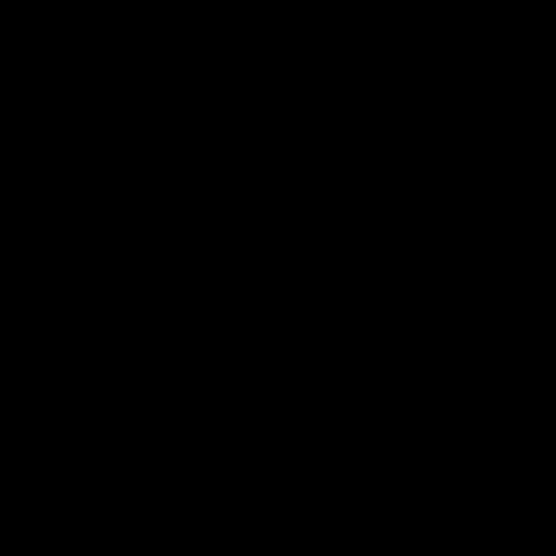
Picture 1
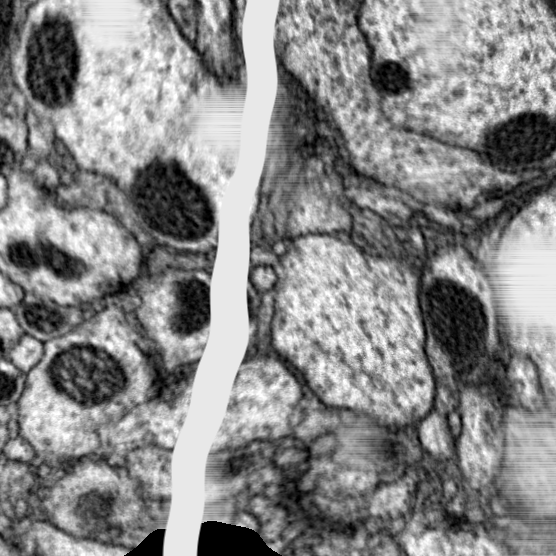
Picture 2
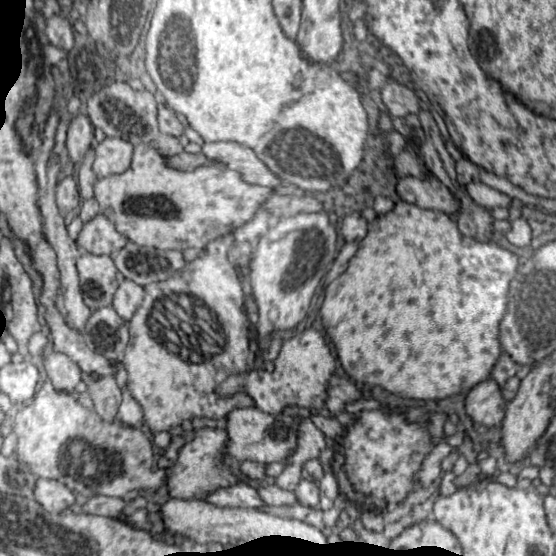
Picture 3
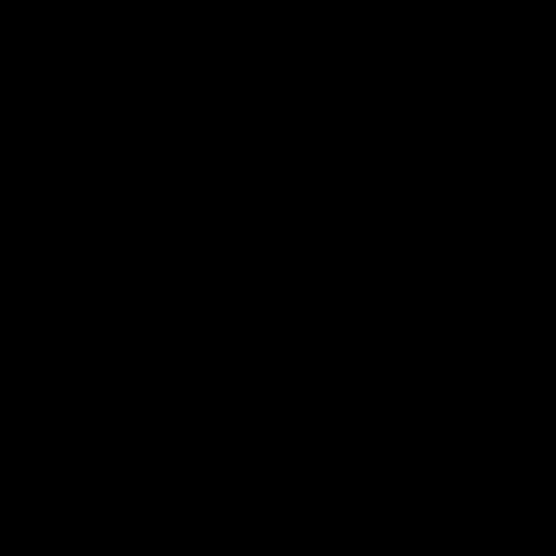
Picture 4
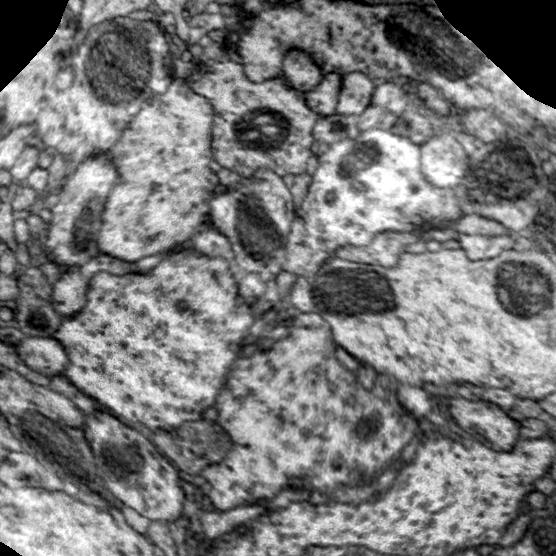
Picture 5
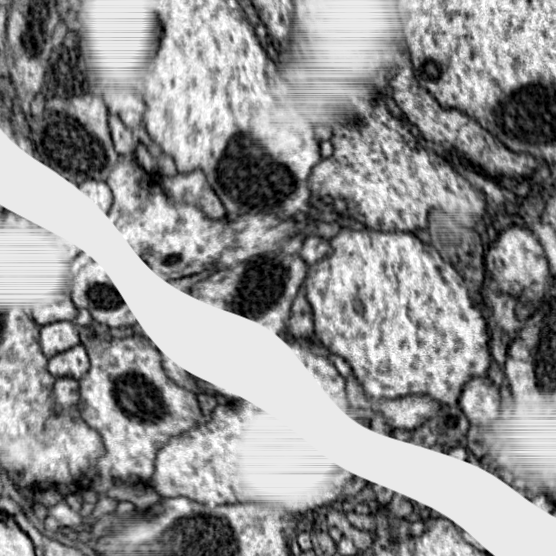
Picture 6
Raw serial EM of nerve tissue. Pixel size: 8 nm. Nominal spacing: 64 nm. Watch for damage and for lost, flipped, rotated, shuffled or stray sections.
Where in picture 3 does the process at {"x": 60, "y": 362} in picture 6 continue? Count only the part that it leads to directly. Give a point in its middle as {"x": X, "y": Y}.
{"x": 128, "y": 298}

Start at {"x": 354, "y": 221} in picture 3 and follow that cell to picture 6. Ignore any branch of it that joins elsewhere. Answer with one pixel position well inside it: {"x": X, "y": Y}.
{"x": 314, "y": 248}

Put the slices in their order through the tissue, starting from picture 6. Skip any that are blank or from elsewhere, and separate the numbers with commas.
6, 5, 2, 3

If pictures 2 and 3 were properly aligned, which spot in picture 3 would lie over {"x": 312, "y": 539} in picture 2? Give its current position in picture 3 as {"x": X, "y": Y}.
{"x": 356, "y": 512}

